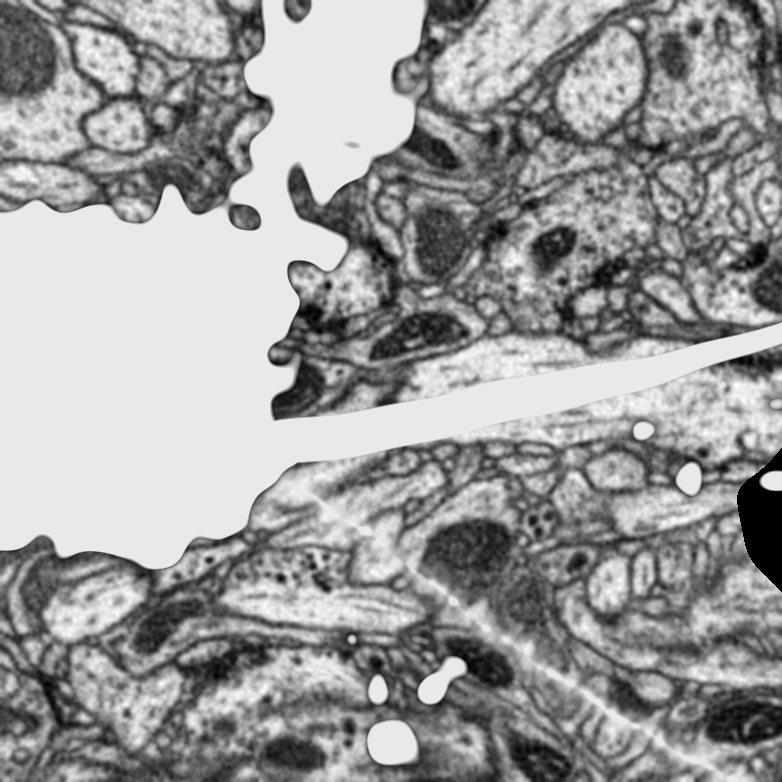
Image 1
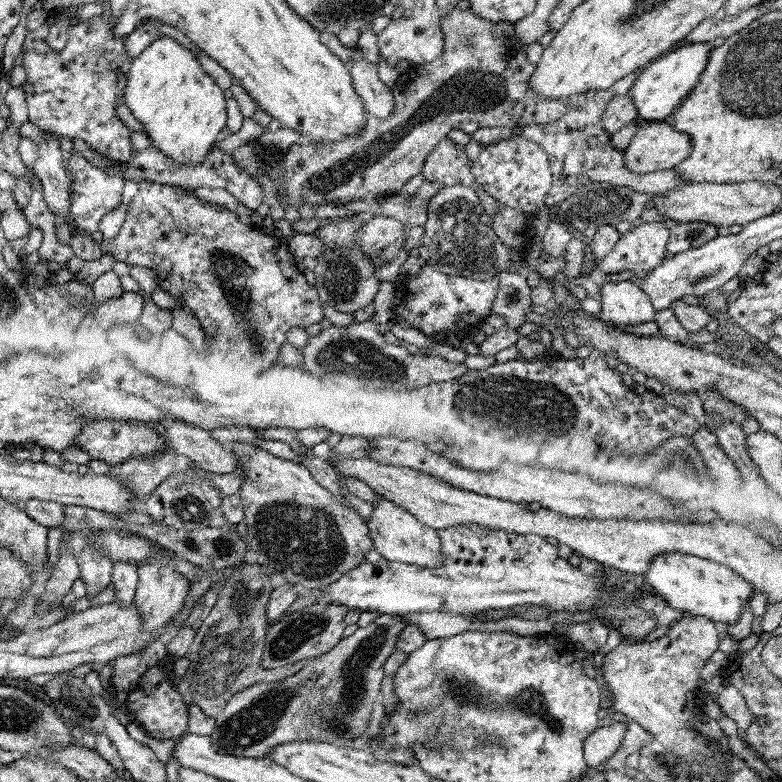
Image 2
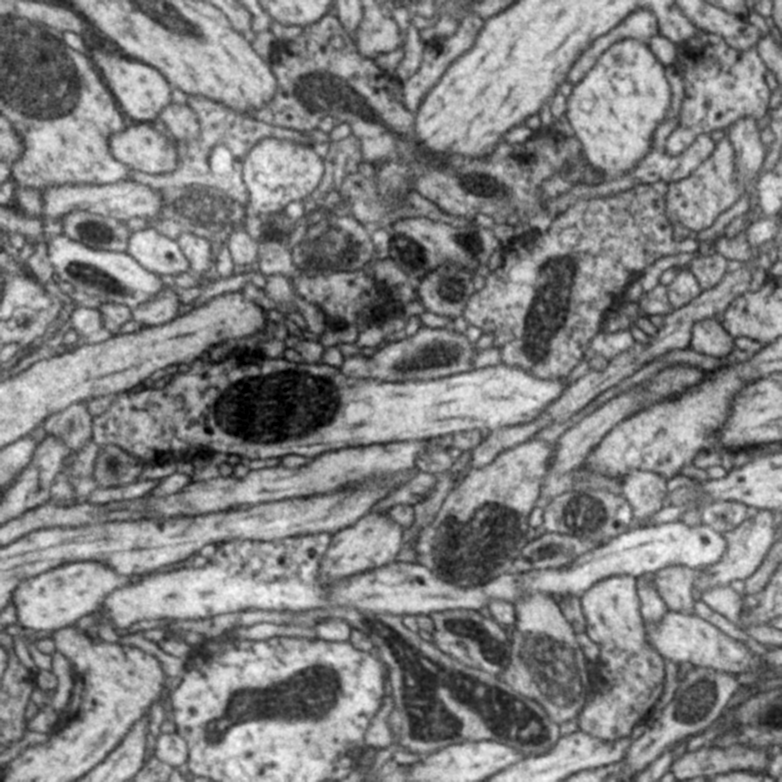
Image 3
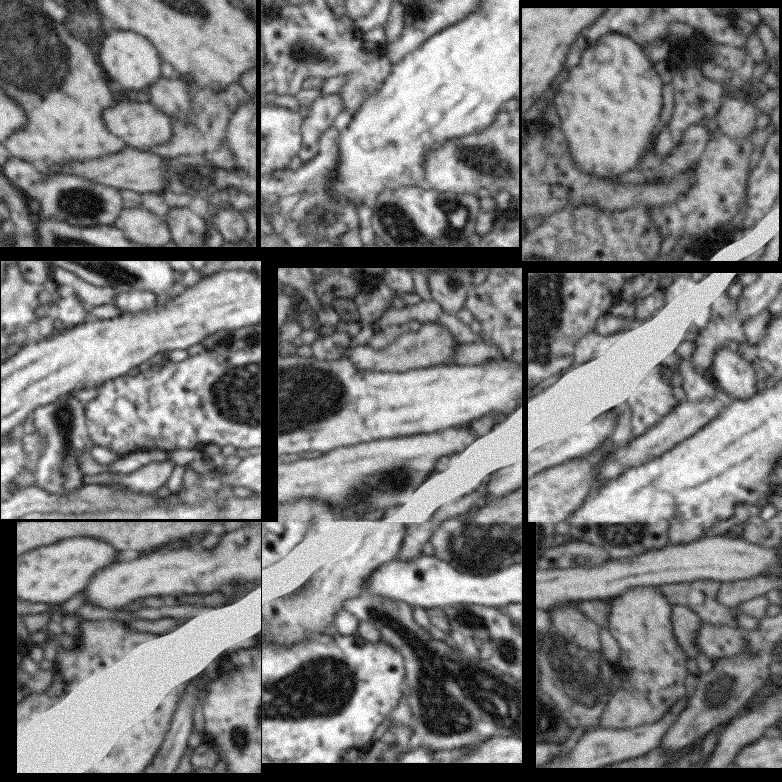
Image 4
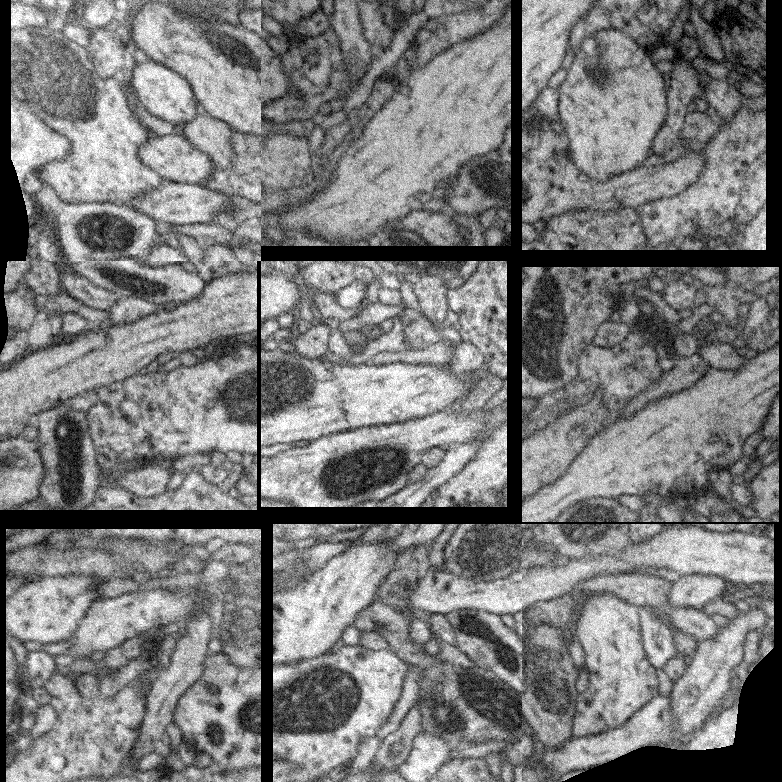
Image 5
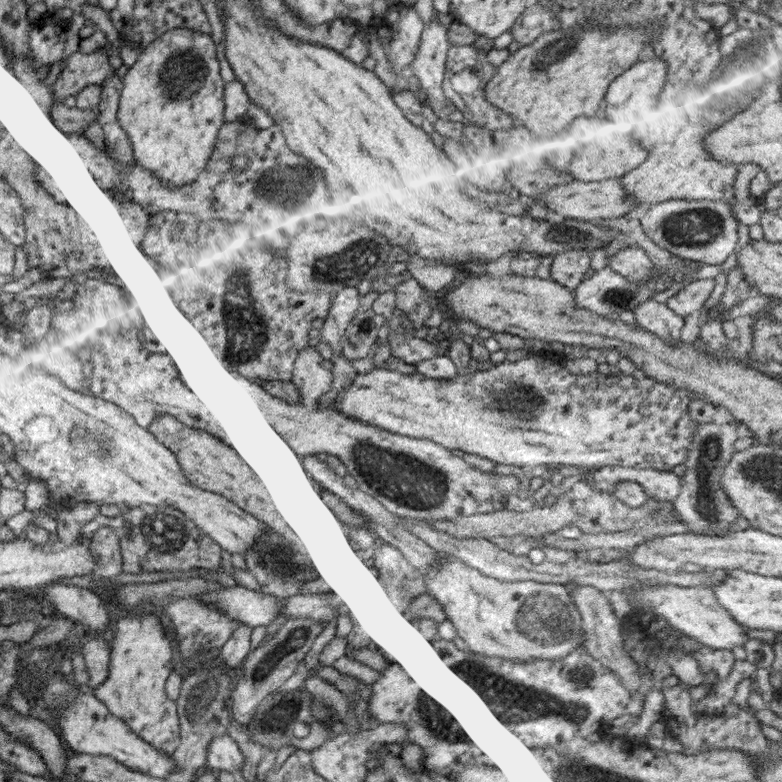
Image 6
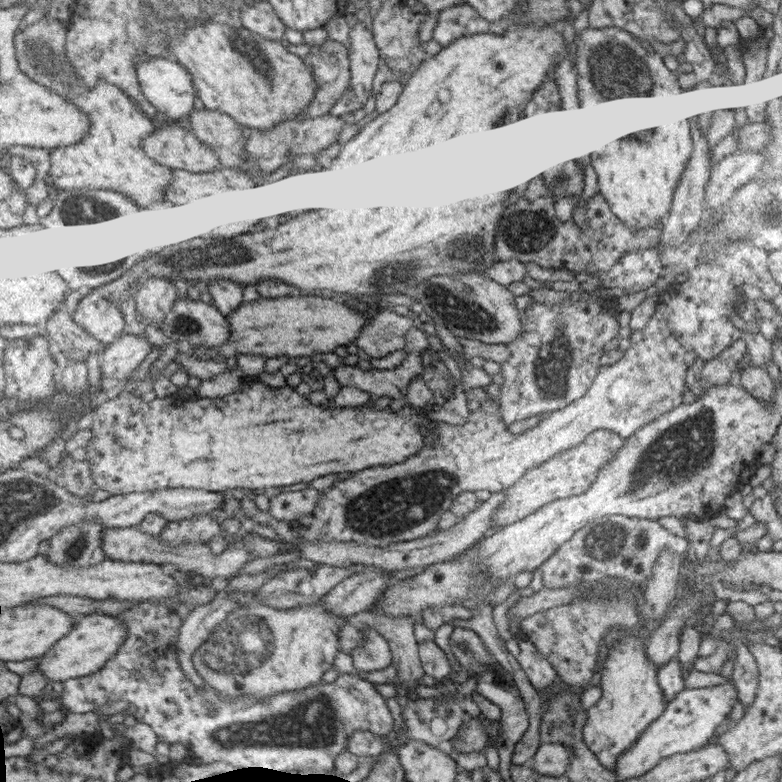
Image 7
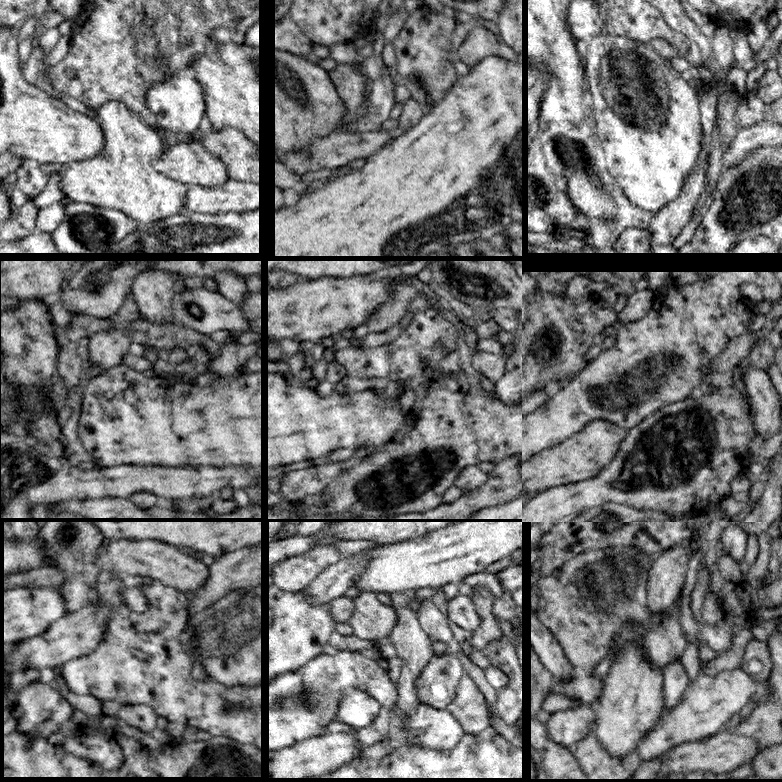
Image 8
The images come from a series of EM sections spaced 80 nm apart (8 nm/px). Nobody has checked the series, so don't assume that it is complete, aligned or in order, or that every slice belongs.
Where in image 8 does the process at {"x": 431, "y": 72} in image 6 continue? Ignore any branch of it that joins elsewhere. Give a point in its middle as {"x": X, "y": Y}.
{"x": 381, "y": 101}

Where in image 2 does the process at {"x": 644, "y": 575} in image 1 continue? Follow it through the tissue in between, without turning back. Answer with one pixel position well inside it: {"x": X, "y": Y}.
{"x": 125, "y": 576}

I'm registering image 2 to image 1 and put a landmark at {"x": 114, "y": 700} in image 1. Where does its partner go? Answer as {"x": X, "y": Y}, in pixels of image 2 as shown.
{"x": 668, "y": 669}

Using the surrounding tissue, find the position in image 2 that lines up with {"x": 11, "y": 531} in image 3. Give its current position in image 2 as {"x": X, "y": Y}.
{"x": 761, "y": 525}

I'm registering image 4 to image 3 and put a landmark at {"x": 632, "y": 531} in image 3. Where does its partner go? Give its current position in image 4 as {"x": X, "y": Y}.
{"x": 666, "y": 544}

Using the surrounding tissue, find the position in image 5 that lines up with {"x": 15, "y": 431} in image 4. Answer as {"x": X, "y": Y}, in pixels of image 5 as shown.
{"x": 18, "y": 434}

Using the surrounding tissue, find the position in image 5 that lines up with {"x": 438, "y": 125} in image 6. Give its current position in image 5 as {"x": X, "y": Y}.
{"x": 349, "y": 119}

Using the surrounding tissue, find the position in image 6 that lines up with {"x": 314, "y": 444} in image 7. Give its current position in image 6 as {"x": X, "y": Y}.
{"x": 474, "y": 422}

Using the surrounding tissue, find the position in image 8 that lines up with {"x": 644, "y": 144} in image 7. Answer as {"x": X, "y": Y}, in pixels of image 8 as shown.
{"x": 647, "y": 121}

